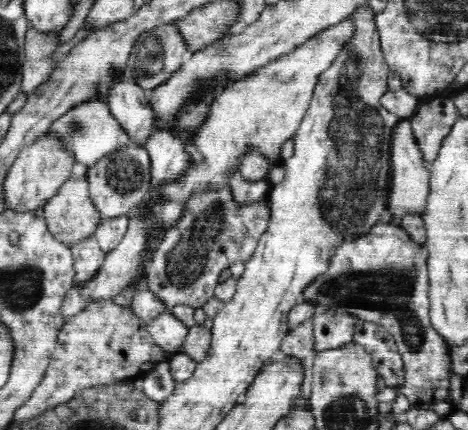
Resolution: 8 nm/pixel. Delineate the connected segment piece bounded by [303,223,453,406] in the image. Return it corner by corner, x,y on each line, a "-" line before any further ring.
380,223
372,234
363,239
340,246
331,258
327,271
319,276
310,287
304,291
303,298
311,298
320,305
320,311
344,307
354,313
357,319
376,322
385,326
398,343
400,354
404,359
406,371
405,381
399,390
409,402
417,406
430,400
449,400
450,376
452,367
449,355
449,344
434,328
430,319
431,276
428,266
430,251
426,242
412,239
412,234
398,223

